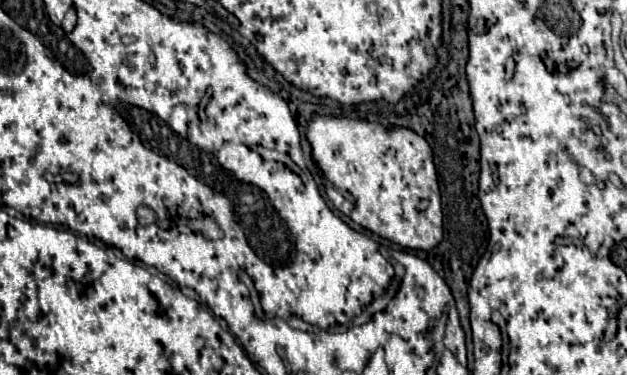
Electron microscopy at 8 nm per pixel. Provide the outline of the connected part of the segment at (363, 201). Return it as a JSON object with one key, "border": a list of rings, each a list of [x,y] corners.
{"border":[[[314,116],[308,122],[308,140],[312,144],[312,156],[324,172],[326,194],[332,204],[362,228],[412,250],[430,250],[443,239],[443,213],[438,176],[432,150],[424,138],[406,128],[382,128],[380,124]]]}

